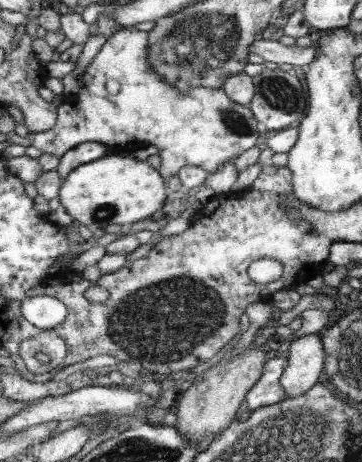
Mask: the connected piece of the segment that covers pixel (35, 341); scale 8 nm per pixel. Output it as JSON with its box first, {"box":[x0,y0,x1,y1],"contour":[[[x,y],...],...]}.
{"box":[19,330,67,374],"contour":[[[54,330],[41,331],[23,340],[19,346],[19,354],[27,370],[33,374],[52,371],[67,355],[67,344]]]}

